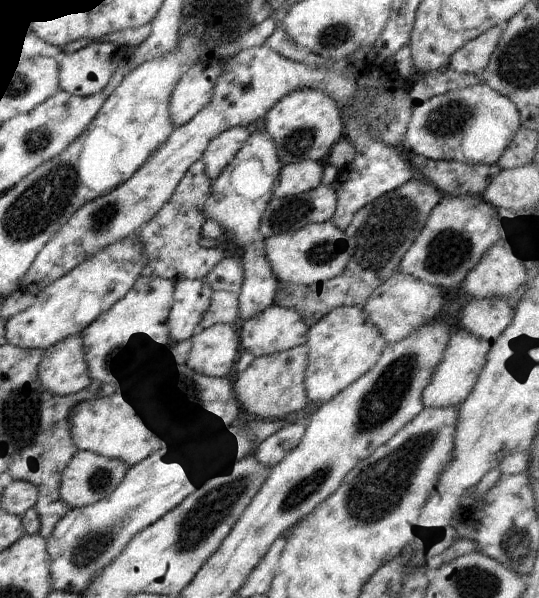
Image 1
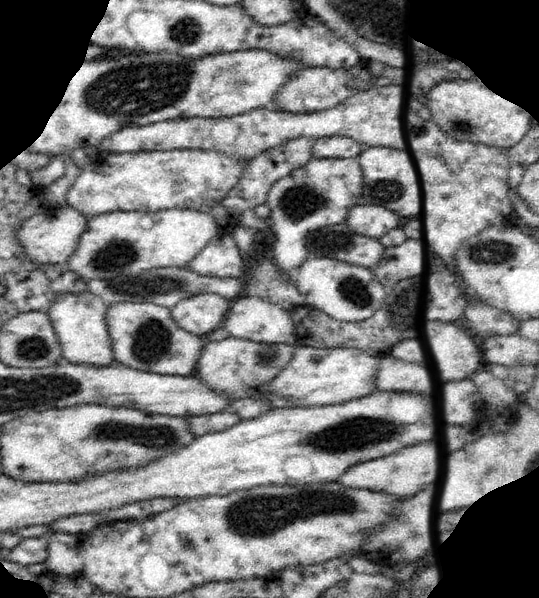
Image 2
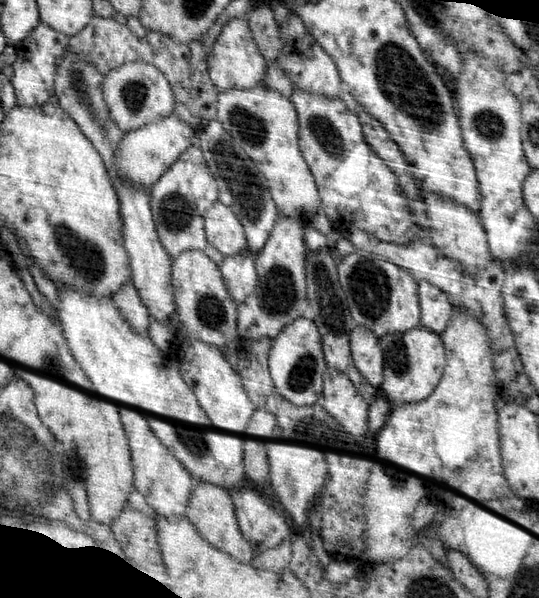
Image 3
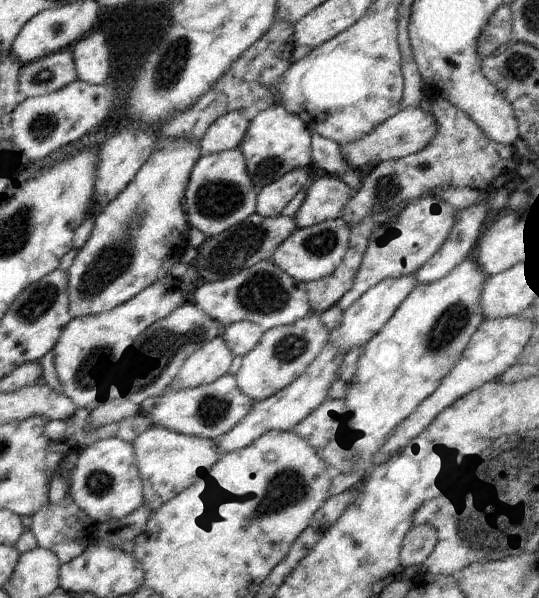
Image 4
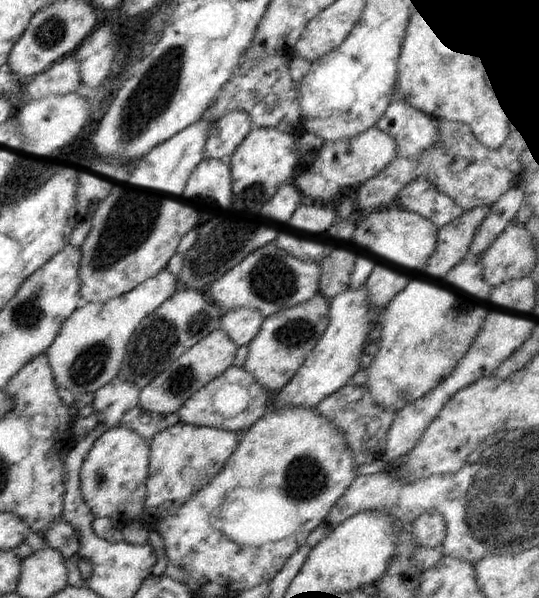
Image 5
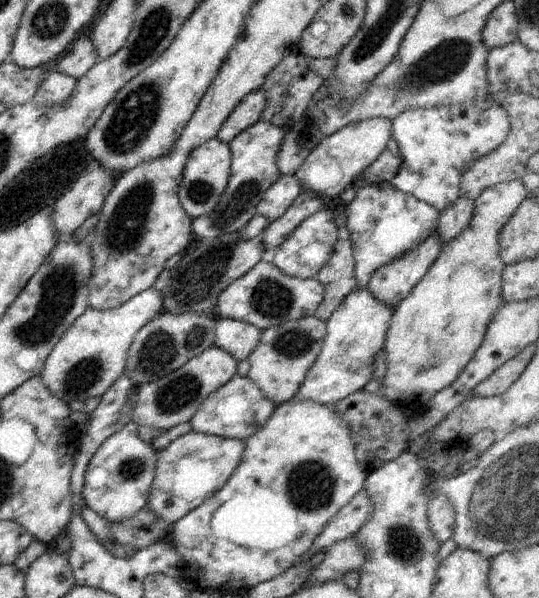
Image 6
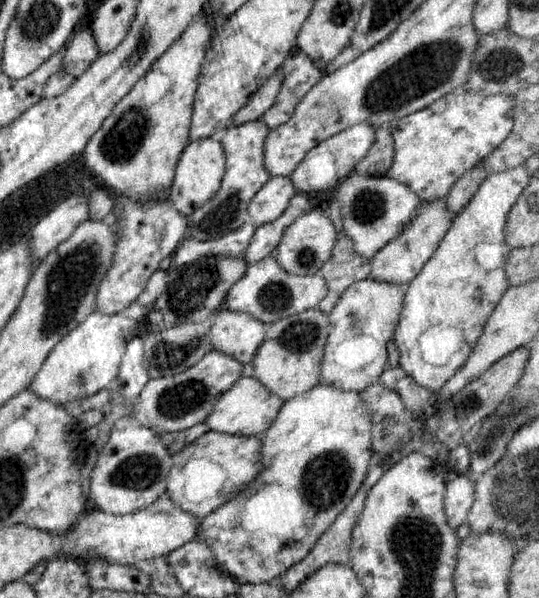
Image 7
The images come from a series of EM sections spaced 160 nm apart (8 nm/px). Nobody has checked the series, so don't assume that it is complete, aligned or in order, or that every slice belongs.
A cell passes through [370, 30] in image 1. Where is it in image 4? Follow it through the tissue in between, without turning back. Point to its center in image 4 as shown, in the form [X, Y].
[345, 8]

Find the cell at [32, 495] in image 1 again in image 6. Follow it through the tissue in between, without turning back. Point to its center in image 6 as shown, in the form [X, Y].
[1, 544]

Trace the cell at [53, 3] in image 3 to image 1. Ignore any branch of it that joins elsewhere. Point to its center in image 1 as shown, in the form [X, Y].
[13, 583]

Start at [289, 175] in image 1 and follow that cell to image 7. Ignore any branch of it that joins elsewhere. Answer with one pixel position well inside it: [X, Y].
[270, 203]

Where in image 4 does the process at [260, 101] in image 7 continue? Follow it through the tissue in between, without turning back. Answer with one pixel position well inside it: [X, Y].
[228, 132]

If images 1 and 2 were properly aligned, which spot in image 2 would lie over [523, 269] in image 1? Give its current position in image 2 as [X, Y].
[471, 424]

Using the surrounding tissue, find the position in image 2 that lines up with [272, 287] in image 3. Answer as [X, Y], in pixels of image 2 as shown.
[267, 288]

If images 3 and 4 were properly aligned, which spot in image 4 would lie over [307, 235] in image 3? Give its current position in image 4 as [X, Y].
[194, 279]

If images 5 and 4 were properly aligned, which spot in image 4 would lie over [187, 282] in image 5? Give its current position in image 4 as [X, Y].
[183, 295]

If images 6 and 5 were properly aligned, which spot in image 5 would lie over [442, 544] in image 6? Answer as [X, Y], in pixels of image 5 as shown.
[444, 538]

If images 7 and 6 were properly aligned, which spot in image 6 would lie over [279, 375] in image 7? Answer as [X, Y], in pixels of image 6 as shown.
[277, 375]

